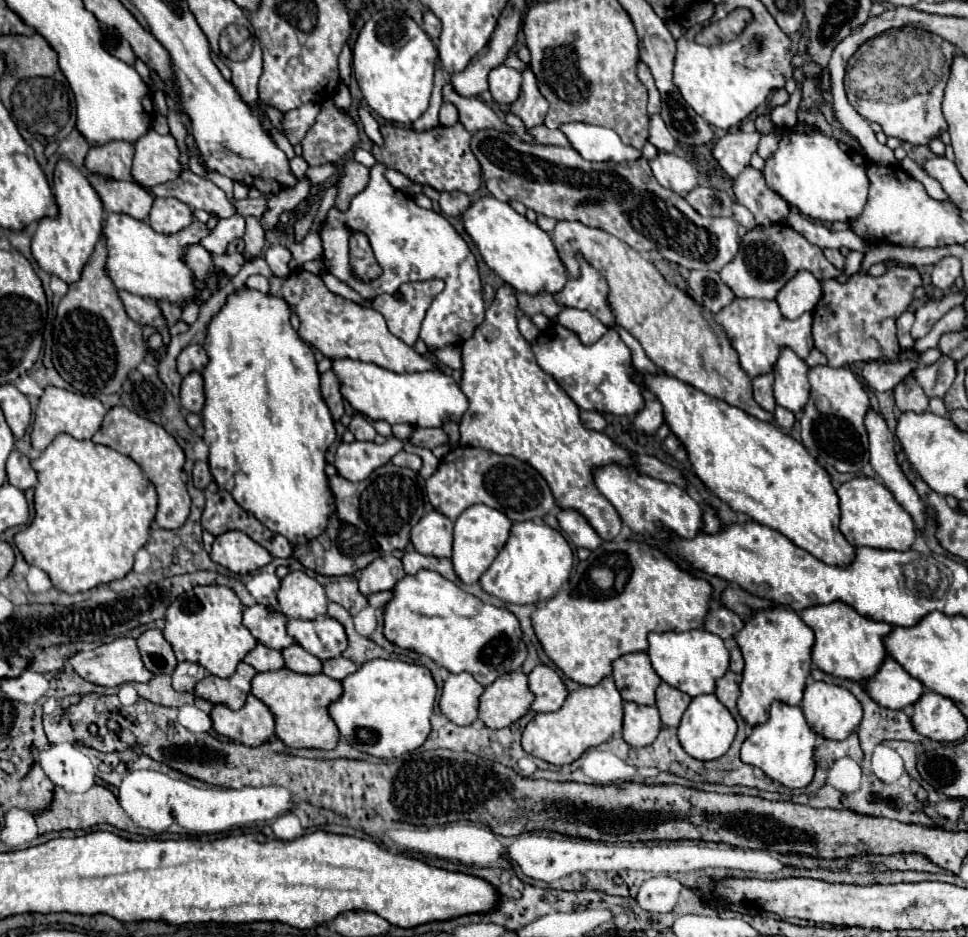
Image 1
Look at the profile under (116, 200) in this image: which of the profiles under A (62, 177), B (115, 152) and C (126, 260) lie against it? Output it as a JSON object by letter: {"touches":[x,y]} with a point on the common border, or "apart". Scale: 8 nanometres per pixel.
{"A":{"touches":[96,192]},"B":{"touches":[108,177]},"C":{"touches":[128,215]}}

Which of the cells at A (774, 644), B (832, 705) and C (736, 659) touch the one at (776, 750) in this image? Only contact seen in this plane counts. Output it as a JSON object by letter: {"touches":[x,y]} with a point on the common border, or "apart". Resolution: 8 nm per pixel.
{"A":{"touches":[769,711]},"B":{"touches":[807,721]},"C":"apart"}

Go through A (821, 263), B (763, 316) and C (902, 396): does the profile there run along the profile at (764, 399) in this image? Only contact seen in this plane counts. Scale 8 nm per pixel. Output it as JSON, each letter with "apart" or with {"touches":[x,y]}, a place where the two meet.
{"A":"apart","B":{"touches":[761,374]},"C":"apart"}

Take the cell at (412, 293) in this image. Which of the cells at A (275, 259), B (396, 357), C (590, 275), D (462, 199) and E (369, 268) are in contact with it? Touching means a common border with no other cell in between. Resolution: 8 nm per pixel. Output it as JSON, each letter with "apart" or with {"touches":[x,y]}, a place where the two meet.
{"A":"apart","B":{"touches":[388,328]},"C":"apart","D":"apart","E":"apart"}

